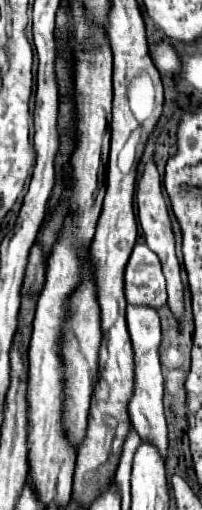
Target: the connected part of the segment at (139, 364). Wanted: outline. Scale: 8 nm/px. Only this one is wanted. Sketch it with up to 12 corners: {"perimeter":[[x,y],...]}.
{"perimeter":[[127,305],[135,353],[129,417],[167,455],[161,325],[149,305]]}

